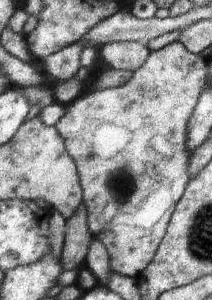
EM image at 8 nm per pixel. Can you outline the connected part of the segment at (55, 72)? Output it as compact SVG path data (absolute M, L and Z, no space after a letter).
M79 42L63 51L58 51L54 56L49 56L45 61L47 74L61 81L75 79L83 67L81 63L83 51L85 43Z

